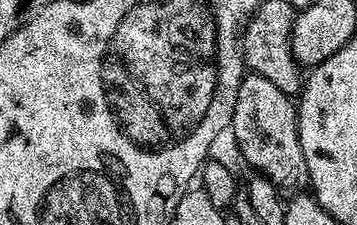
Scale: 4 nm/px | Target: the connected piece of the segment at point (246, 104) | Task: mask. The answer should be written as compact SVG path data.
M245 73L232 113L235 139L243 161L252 165L259 177L270 180L284 192L300 192L309 185L306 156L302 156L302 140L296 123L297 113L297 103L282 92L282 88L266 80L266 76Z

